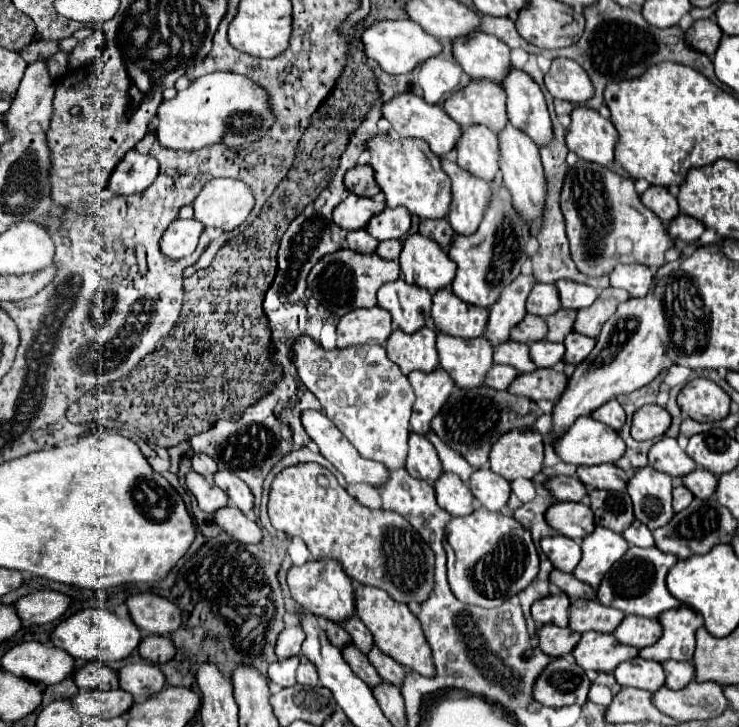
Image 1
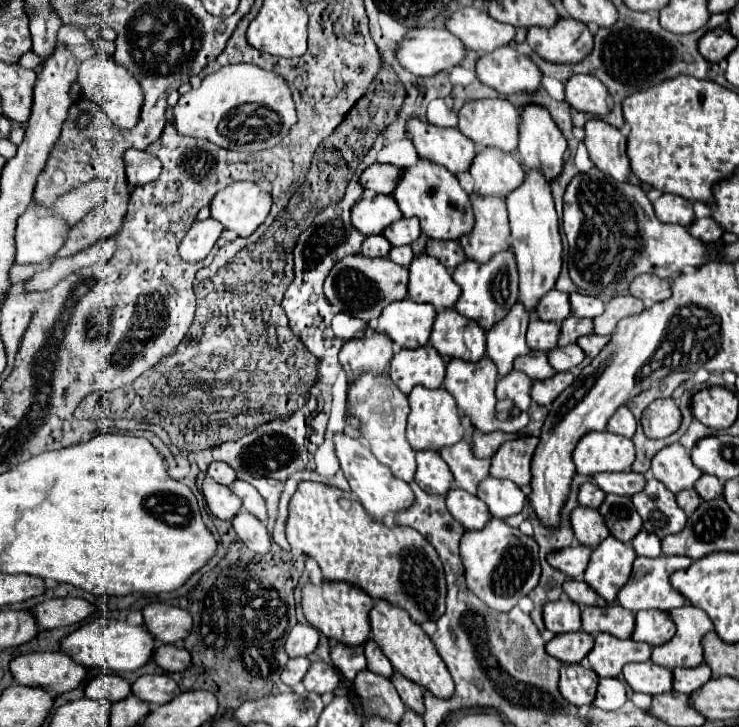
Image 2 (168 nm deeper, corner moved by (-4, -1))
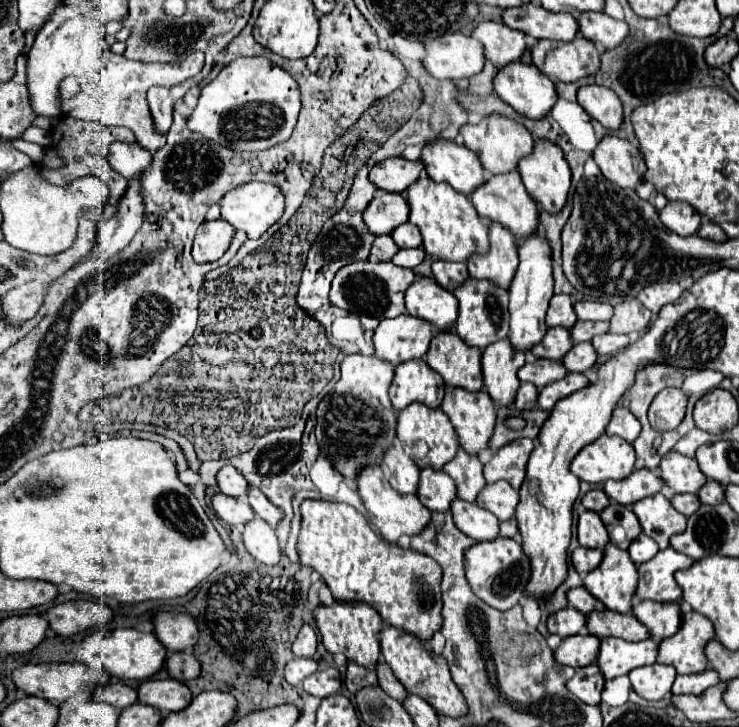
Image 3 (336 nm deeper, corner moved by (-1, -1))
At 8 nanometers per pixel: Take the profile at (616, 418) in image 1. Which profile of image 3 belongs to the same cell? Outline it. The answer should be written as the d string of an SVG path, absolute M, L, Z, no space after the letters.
M615 407L613 409L613 417L607 425L607 435L619 435L625 441L633 443L639 437L641 431L641 423L635 419L635 415L631 411L627 411L625 407Z

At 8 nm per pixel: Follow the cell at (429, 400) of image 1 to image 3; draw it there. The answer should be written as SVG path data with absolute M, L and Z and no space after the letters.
M411 403L405 411L397 415L397 439L401 441L405 453L419 465L419 467L433 467L441 469L447 461L453 459L457 453L457 435L453 435L453 425L449 423L447 415L437 407L437 411L429 411L429 407L421 403Z

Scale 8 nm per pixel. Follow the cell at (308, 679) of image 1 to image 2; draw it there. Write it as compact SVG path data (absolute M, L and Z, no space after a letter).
M314 661L312 667L308 669L304 681L302 681L306 691L314 691L314 693L328 693L328 691L336 691L340 685L340 673L336 667L324 663L324 661Z

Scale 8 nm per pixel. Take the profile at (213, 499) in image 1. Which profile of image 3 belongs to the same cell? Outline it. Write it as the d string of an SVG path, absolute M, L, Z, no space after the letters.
M215 493L211 497L211 505L213 505L217 517L231 527L241 527L255 517L253 509L249 507L249 503L245 499L233 499L229 495Z

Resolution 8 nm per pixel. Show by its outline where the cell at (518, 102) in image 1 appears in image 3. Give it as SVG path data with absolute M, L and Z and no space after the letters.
M549 139L535 141L533 151L525 159L521 159L517 171L523 177L527 193L535 201L539 201L545 211L549 211L549 213L561 211L561 207L567 201L567 193L569 193L569 185L571 185L571 171L569 171L569 163L565 163L565 155L561 155L561 149L555 143L549 143Z

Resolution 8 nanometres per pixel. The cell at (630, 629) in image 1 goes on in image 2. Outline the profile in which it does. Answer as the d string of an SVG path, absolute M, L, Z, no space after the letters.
M640 611L636 613L636 629L632 639L646 641L652 647L666 643L676 633L676 625L672 623L670 613L666 611Z

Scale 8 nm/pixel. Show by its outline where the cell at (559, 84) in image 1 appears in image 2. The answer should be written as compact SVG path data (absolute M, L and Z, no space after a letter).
M574 75L566 83L566 95L570 107L578 111L588 111L592 115L608 115L612 107L608 105L608 89L594 75Z

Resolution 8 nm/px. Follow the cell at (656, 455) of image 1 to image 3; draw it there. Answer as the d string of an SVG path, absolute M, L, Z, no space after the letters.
M669 451L669 455L661 459L659 475L665 481L665 485L675 493L697 493L707 481L697 461L677 451Z

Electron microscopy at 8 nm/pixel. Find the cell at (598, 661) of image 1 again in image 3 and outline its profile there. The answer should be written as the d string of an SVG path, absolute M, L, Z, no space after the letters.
M605 637L601 639L597 667L601 669L605 679L627 675L635 667L651 665L657 657L657 647L659 643L655 639L631 643L617 637Z

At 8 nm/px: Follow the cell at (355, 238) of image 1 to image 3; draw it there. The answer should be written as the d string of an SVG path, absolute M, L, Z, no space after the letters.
M379 235L371 247L371 261L391 261L391 257L399 251L399 247L389 239L389 235Z

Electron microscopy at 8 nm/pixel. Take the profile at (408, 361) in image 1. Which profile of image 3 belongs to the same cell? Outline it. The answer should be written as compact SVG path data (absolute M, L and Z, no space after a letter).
M411 359L409 363L401 363L401 367L395 367L395 377L389 387L389 397L395 409L403 409L413 401L425 403L427 407L439 407L443 395L445 395L445 381L441 379L441 375L437 375L437 371L427 367L423 359Z

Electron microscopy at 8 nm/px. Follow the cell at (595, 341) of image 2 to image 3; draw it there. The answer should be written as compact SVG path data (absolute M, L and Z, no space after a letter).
M603 333L603 335L597 335L597 339L591 339L591 343L599 355L613 355L613 353L617 353L629 345L629 337Z

